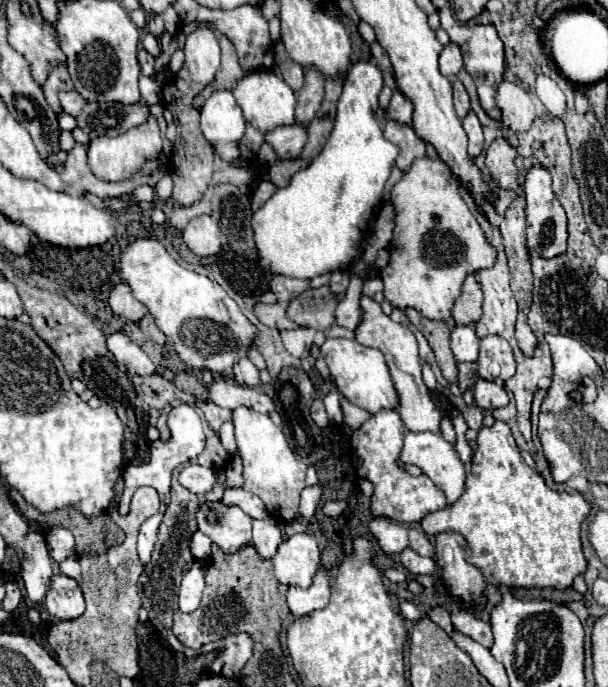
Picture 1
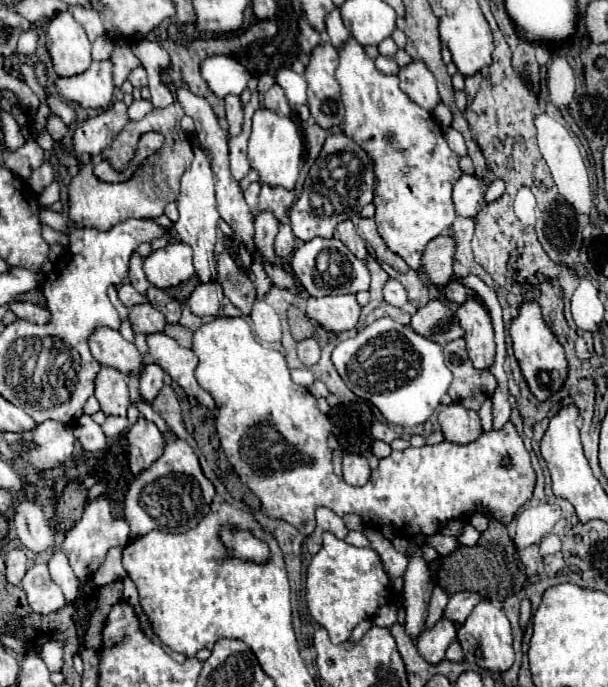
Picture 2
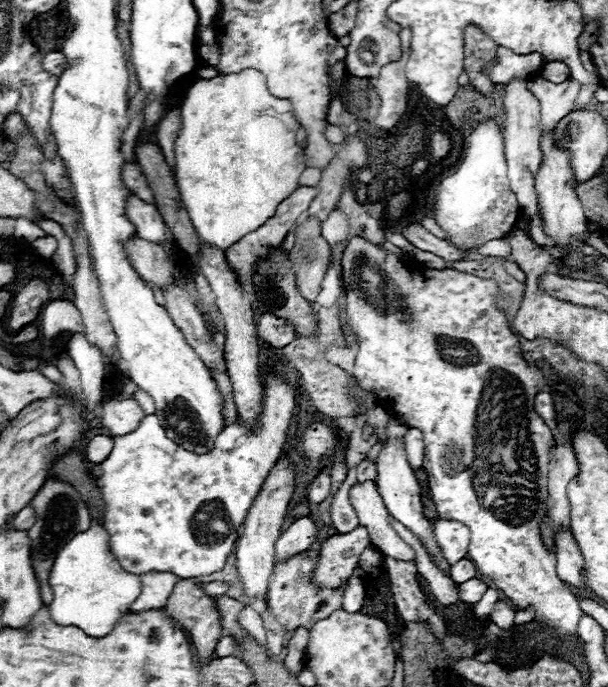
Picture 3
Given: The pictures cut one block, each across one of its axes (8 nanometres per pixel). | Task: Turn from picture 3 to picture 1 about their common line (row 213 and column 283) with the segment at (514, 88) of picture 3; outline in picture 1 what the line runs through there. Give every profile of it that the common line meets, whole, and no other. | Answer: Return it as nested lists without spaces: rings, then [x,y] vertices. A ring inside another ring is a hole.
[[[270,516],[264,520],[254,520],[252,532],[254,532],[254,536],[252,536],[254,548],[258,550],[258,554],[262,558],[272,558],[276,554],[278,544],[284,540],[282,524]]]

